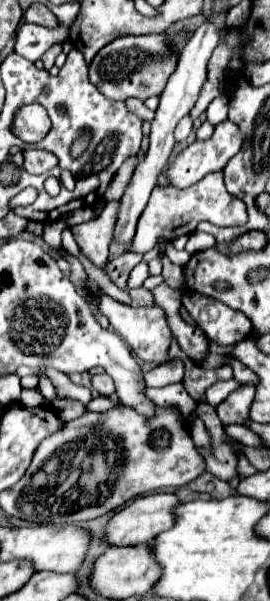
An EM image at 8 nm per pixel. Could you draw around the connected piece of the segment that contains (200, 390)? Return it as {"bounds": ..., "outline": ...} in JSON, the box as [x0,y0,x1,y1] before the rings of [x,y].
{"bounds":[169,336,233,402],"outline":[[[172,336],[172,341],[169,348],[169,357],[170,359],[178,358],[183,361],[185,373],[182,383],[188,394],[197,402],[203,400],[204,393],[206,389],[211,386],[211,383],[217,381],[227,381],[233,378],[233,371],[229,365],[215,369],[211,373],[211,369],[205,369],[195,364],[180,349],[174,336]]]}

